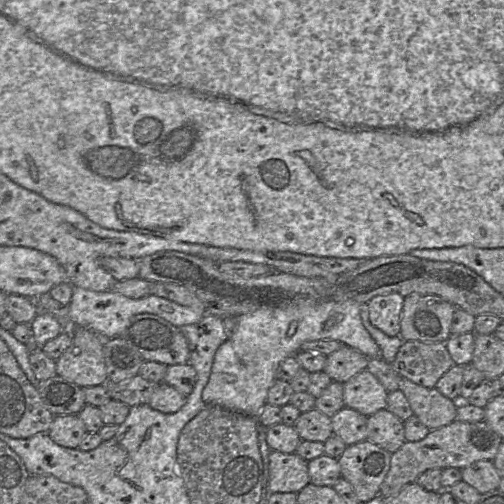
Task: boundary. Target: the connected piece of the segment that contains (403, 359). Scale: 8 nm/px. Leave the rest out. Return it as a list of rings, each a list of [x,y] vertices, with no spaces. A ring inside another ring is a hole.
[[[404,341],[391,365],[400,377],[434,388],[454,362],[445,343]]]

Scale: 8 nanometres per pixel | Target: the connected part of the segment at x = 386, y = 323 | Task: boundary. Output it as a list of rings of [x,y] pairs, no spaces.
[[[398,293],[373,297],[366,303],[370,323],[390,337],[399,336],[403,303]]]

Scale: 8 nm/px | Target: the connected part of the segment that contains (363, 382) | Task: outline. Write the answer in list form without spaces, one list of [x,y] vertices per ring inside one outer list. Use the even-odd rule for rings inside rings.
[[[367,369],[343,384],[345,407],[354,409],[368,417],[387,408],[388,392],[379,380]]]

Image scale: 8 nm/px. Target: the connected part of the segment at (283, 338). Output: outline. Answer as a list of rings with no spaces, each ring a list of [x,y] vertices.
[[[327,301],[304,307],[260,308],[231,321],[229,336],[215,353],[202,400],[206,406],[258,417],[267,403],[268,390],[277,379],[282,361],[296,356],[304,342],[323,339],[339,341],[369,359],[380,358],[379,346],[362,323],[358,302]]]

